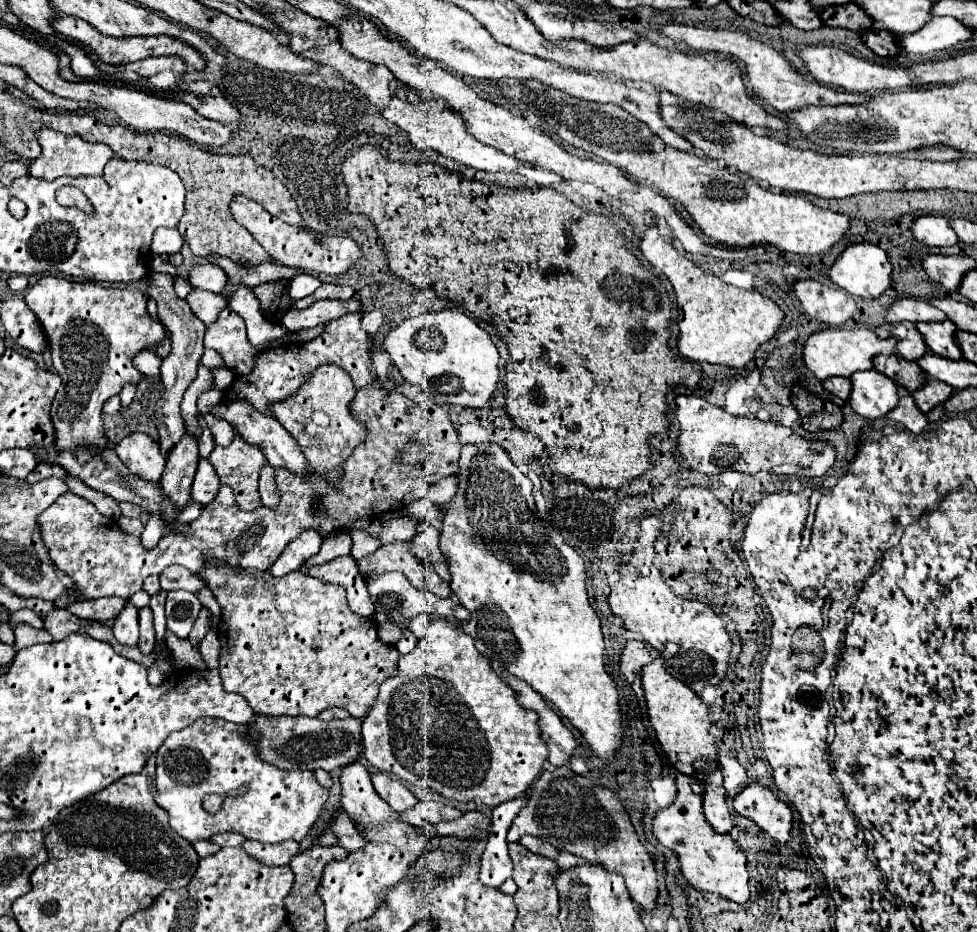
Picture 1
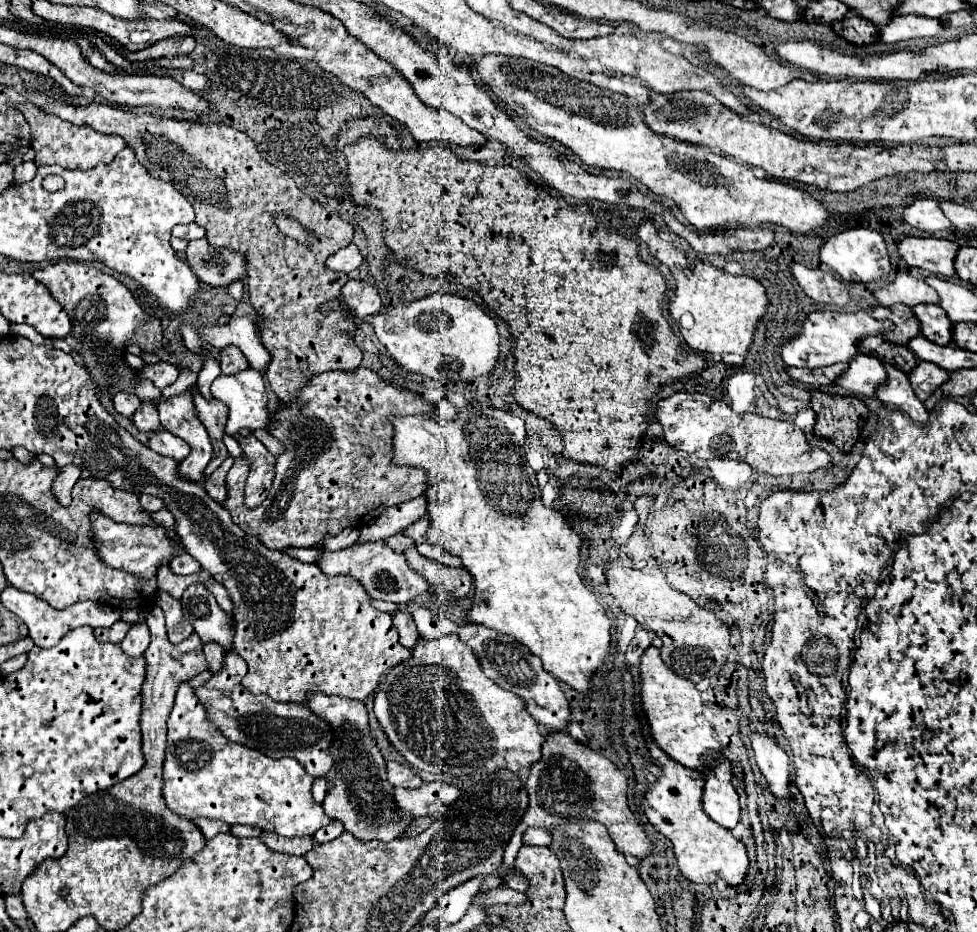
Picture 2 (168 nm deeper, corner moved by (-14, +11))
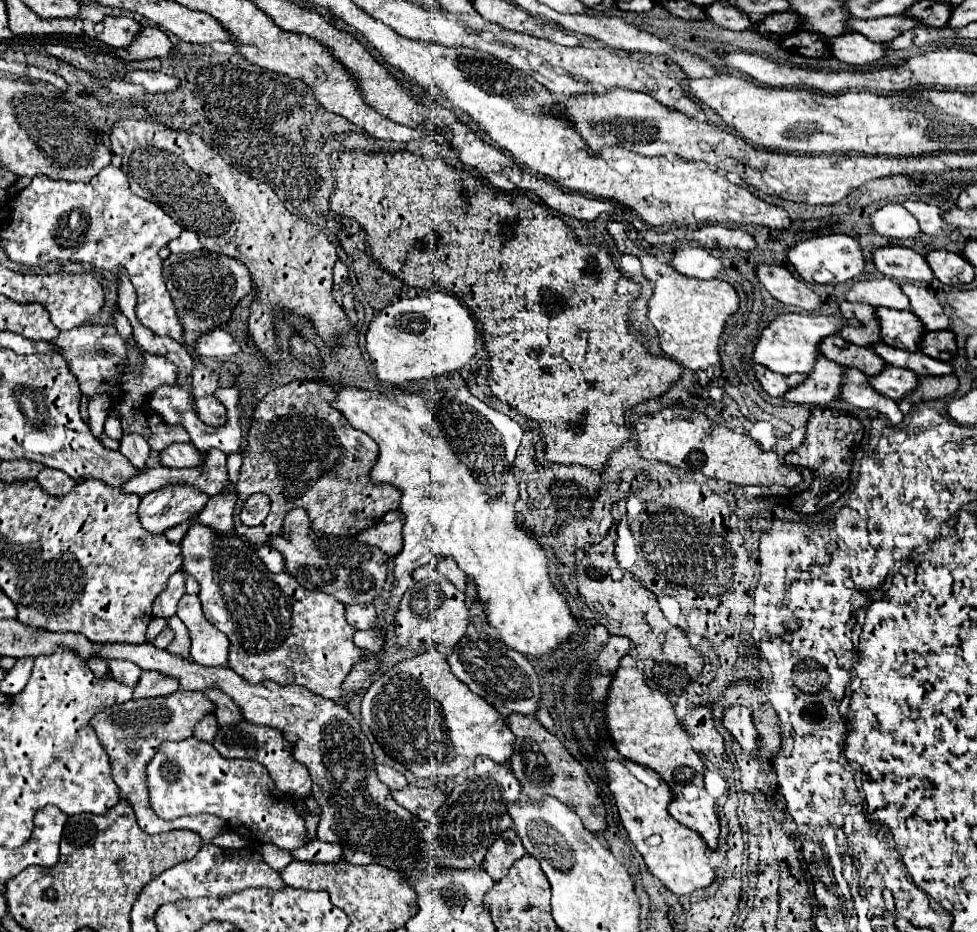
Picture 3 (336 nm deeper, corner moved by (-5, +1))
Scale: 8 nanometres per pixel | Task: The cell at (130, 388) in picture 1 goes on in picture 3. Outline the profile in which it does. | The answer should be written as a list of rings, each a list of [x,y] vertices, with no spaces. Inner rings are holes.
[[[124,434],[120,440],[120,450],[136,468],[144,468],[146,458],[150,456],[150,446],[146,446],[142,434]]]

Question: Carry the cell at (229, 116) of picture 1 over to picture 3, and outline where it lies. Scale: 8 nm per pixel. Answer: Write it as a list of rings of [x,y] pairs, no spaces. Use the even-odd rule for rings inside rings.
[[[134,70],[134,72],[128,72],[128,78],[130,78],[132,84],[144,86],[148,92],[174,92],[180,86],[178,78],[166,76],[162,72],[142,72],[142,70]]]

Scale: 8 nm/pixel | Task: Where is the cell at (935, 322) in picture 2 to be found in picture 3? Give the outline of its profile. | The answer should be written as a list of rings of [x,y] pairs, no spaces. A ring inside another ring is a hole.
[[[878,308],[876,316],[882,326],[882,342],[908,352],[920,350],[920,342],[926,330],[922,330],[922,322],[918,322],[918,318],[914,318],[910,310],[900,312],[890,308]]]

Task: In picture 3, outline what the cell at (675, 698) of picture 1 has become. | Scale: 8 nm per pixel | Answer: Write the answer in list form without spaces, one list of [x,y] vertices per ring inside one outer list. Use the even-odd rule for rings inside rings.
[[[624,656],[616,670],[616,678],[606,700],[606,712],[610,736],[616,750],[624,758],[656,770],[670,784],[674,792],[674,800],[668,806],[670,814],[680,824],[700,832],[706,844],[714,850],[720,836],[720,818],[716,814],[716,800],[704,788],[704,762],[690,746],[690,736],[676,716],[674,704],[668,700],[666,694],[652,690],[646,684],[644,674],[640,672],[632,656]]]

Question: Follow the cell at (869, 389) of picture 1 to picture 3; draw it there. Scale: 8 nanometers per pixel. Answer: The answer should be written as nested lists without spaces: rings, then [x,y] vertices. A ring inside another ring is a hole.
[[[820,356],[816,360],[814,372],[808,374],[806,382],[790,390],[784,396],[784,400],[794,404],[816,404],[816,406],[838,402],[838,386],[842,384],[844,372],[846,366],[838,366],[836,362],[830,362],[828,358]]]

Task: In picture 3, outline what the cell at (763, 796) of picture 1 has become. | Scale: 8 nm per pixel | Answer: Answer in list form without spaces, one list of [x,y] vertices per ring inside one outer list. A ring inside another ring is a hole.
[[[730,706],[724,714],[724,728],[734,736],[734,740],[740,744],[744,752],[748,752],[752,758],[758,758],[760,746],[758,746],[758,732],[754,728],[750,710],[744,706]]]

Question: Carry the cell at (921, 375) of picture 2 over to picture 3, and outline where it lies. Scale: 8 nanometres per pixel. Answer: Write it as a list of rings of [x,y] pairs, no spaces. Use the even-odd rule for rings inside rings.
[[[886,366],[886,370],[878,376],[870,378],[870,384],[884,396],[894,398],[896,402],[902,402],[908,394],[912,394],[918,388],[920,378],[910,372],[910,370],[902,370],[896,366]]]

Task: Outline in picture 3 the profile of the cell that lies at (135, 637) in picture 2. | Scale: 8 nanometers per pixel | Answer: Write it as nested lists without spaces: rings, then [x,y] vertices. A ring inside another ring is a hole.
[[[110,660],[108,666],[110,666],[110,672],[128,686],[136,686],[142,672],[140,666],[134,666],[134,662],[128,662],[128,660]]]

